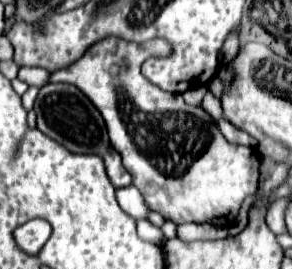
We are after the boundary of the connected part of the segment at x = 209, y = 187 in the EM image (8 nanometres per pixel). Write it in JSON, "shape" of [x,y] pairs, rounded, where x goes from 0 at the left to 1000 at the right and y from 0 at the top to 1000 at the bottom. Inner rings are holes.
{"shape":[[[366,141],[318,164],[257,238],[223,260],[195,260],[168,283],[168,305],[236,305],[264,320],[346,416],[373,520],[387,550],[414,572],[421,617],[455,654],[455,691],[503,743],[503,773],[545,788],[565,818],[599,833],[634,825],[709,825],[709,833],[764,833],[791,803],[791,833],[805,825],[832,743],[880,714],[887,669],[887,580],[873,550],[791,535],[764,513],[729,439],[682,394],[647,394],[627,379],[620,349],[558,342],[551,327],[510,312],[510,297],[483,275],[483,238],[503,223],[503,193],[476,178],[462,156]]]}

